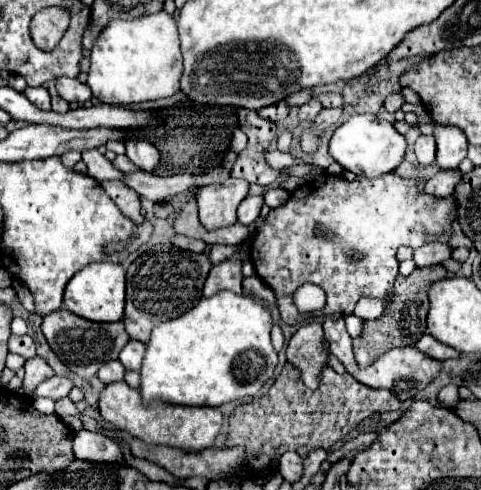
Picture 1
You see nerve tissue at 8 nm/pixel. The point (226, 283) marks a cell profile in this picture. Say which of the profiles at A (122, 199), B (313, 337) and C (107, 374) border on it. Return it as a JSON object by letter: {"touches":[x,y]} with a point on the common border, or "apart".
{"A":"apart","B":"apart","C":"apart"}

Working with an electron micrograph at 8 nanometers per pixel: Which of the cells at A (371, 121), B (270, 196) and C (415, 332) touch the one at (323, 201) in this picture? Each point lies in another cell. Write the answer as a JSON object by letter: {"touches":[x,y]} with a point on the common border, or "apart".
{"A":{"touches":[374,176]},"B":{"touches":[282,204]},"C":{"touches":[392,287]}}

